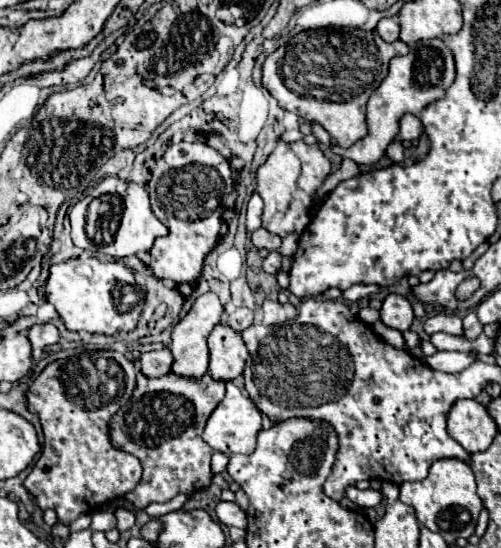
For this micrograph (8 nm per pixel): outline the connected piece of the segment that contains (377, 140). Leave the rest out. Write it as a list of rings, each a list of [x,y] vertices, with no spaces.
[[[421,40],[417,42],[407,56],[397,56],[389,64],[389,74],[381,82],[381,86],[371,94],[367,102],[367,126],[369,134],[353,144],[351,148],[341,148],[330,143],[328,132],[320,125],[312,122],[312,133],[323,144],[328,145],[335,154],[341,158],[349,158],[357,164],[375,164],[387,150],[387,146],[393,142],[397,130],[399,130],[399,118],[407,112],[419,114],[427,104],[433,100],[439,100],[445,96],[447,88],[455,80],[455,60],[451,50],[445,46],[443,40]]]

